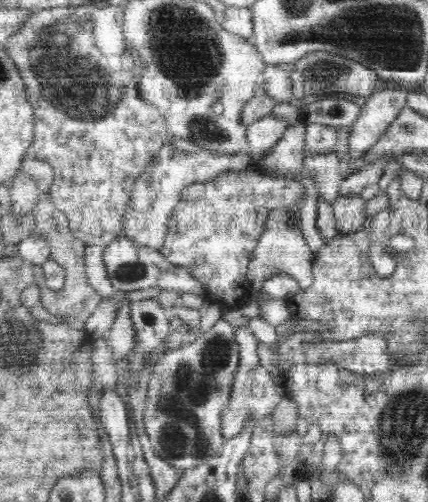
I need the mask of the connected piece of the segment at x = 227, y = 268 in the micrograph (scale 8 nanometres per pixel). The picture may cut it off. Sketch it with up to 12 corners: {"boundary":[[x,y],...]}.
{"boundary":[[247,169],[182,188],[160,251],[224,311],[302,183]]}

